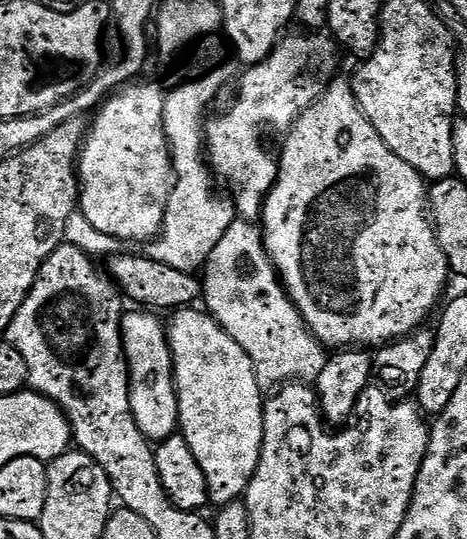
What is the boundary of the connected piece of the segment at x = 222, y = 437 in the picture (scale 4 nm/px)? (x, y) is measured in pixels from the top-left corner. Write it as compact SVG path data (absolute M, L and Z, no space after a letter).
M196 306L179 309L173 316L167 334L180 411L178 432L186 438L202 474L206 474L209 501L216 506L229 504L247 493L254 470L258 470L266 400L246 350L218 326L213 316Z

